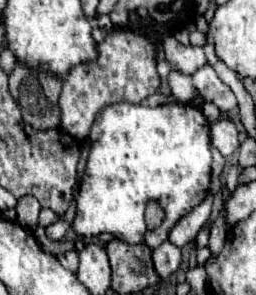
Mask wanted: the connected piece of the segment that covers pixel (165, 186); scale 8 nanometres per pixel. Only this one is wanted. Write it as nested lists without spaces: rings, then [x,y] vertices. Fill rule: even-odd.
[[[115,103],[97,117],[91,133],[91,153],[81,179],[81,191],[77,199],[77,215],[73,219],[75,233],[93,237],[99,233],[111,233],[125,243],[147,243],[151,249],[167,241],[171,229],[189,215],[207,195],[211,181],[211,143],[209,143],[209,121],[201,109],[187,103],[167,103],[157,107],[143,107],[133,103]],[[147,203],[159,203],[165,211],[163,223],[147,231],[143,211]]]

